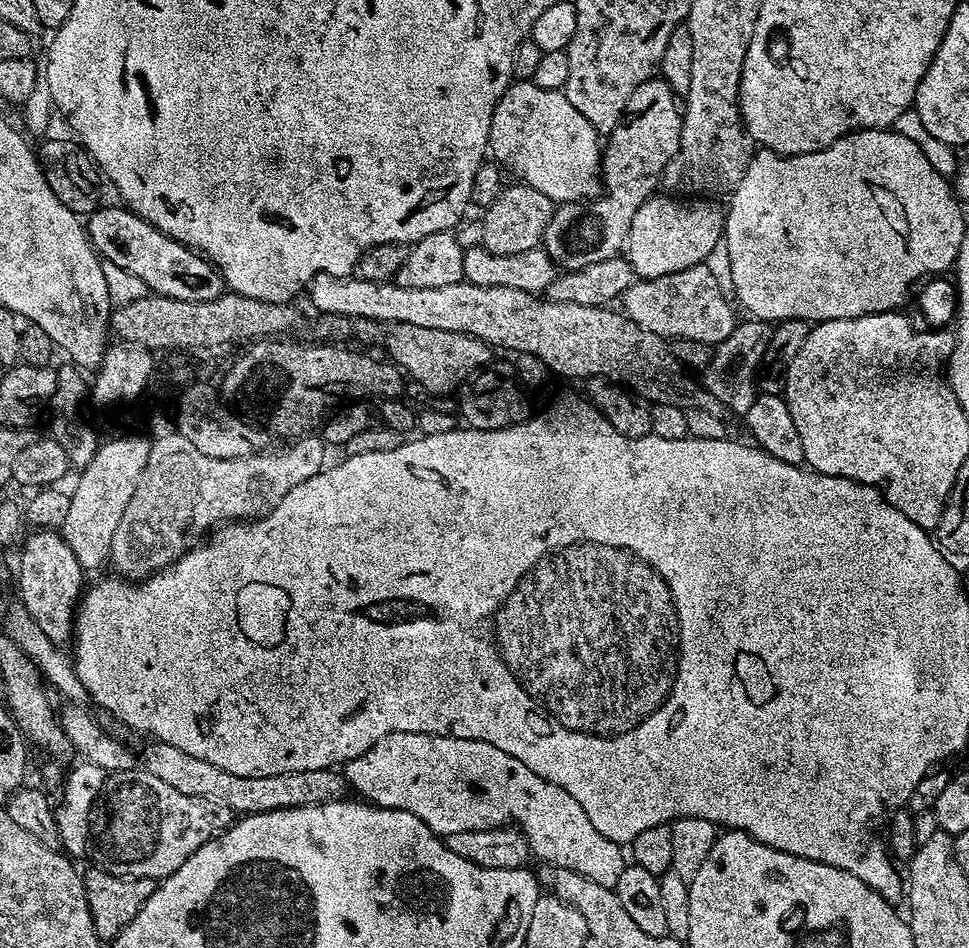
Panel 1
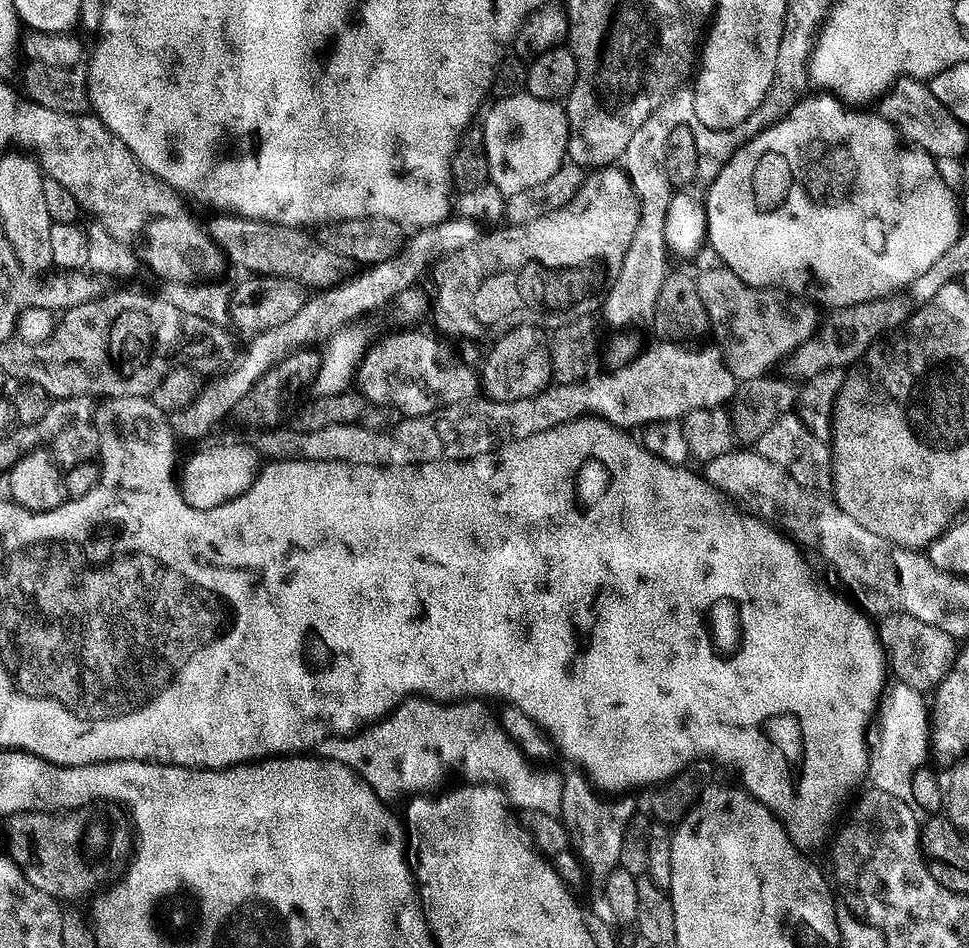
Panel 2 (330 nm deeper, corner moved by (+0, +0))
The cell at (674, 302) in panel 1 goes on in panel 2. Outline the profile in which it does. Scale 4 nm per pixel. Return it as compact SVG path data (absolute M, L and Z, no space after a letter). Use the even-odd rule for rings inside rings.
M715 267L699 273L696 289L702 306L706 306L711 335L716 335L715 343L737 381L771 373L779 360L787 361L796 349L817 335L817 309L811 303L774 288L755 288L742 282L729 268Z

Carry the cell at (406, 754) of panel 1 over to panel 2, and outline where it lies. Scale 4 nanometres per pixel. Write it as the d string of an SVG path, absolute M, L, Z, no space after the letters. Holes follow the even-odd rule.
M409 698L382 720L350 736L329 736L318 746L323 759L352 768L370 787L387 792L420 794L435 782L444 764L464 771L468 782L487 782L504 789L509 805L528 808L529 813L559 813L564 776L535 772L527 756L497 723L484 720L468 702L437 702L431 698Z

